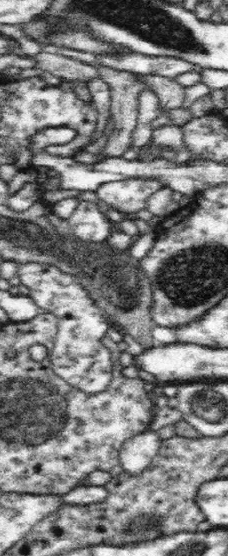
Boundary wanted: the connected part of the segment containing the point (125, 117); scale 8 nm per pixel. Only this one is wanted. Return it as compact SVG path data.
M95 65L99 70L101 70L101 75L99 77L103 78L105 83L108 83L110 87L110 99L112 100L110 111L112 112L112 130L110 134L106 137L105 145L102 147L100 154L95 154L87 151L87 149L82 149L77 151L73 158L80 162L85 163L101 163L101 161L111 157L121 157L127 149L131 146L131 137L133 131L136 127L136 118L138 117L138 107L139 107L139 95L138 93L144 88L144 85L134 77L133 73L127 71L115 71L114 69L109 69L108 67L101 67L100 65Z

